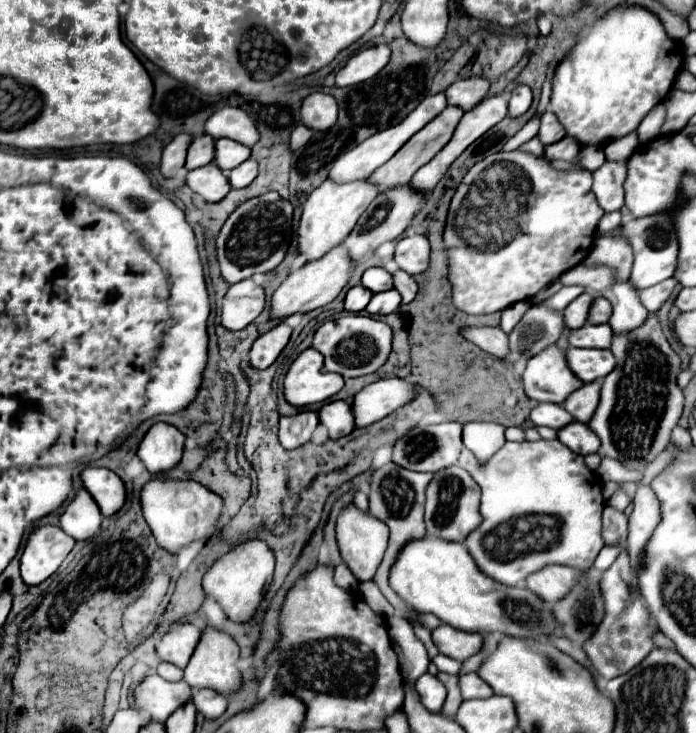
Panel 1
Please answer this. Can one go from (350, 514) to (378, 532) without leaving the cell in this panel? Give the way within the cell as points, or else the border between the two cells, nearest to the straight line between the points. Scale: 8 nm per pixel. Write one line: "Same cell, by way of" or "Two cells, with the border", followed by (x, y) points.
Same cell, by way of (362, 527)

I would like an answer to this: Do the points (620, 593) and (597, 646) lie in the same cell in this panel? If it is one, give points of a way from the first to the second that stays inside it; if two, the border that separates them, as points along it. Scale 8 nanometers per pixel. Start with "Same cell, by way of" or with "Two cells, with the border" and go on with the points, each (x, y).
Same cell, by way of (612, 618)

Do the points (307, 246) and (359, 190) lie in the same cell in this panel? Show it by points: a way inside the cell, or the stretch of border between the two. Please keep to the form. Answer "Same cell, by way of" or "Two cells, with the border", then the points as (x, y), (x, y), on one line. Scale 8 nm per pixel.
Same cell, by way of (306, 244)

